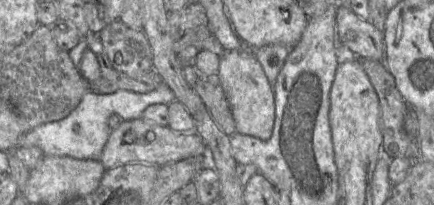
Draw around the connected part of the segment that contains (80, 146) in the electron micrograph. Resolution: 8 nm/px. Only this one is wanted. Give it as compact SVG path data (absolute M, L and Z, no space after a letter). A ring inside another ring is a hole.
M164 82L154 91L137 93L129 90L117 90L110 94L99 94L88 89L83 94L77 107L65 118L38 125L25 133L19 146L36 146L46 156L69 156L76 159L99 160L110 134L107 118L117 114L123 119L142 118L144 110L153 104L166 104L176 100L174 92Z

